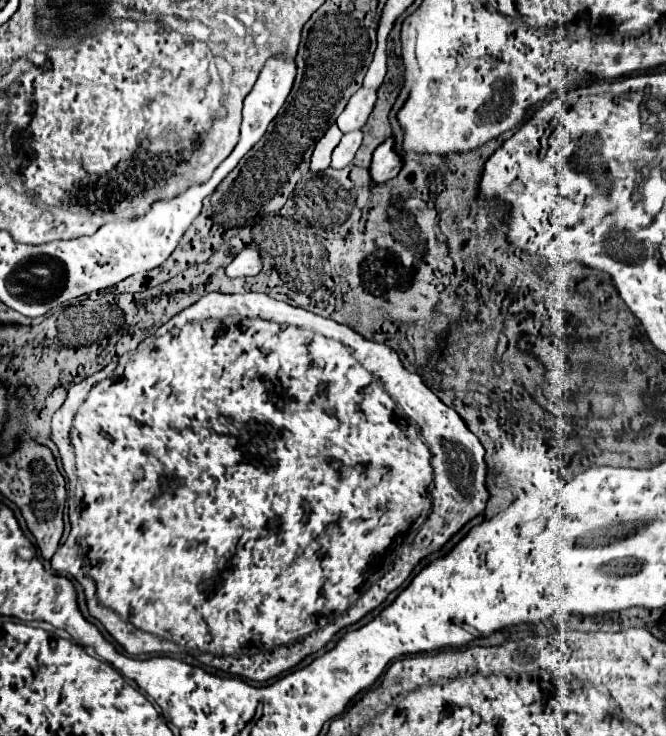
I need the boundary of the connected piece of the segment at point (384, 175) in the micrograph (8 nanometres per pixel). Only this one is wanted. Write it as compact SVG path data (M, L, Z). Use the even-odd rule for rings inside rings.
M389 137L385 143L381 143L371 159L369 165L369 177L373 183L385 183L393 179L401 169L401 159L397 153L393 153L393 139Z

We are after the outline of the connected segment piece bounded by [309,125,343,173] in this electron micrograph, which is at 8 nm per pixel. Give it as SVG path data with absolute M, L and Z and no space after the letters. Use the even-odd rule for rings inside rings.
M331 125L327 129L327 133L317 141L315 145L315 151L313 151L313 157L311 157L311 165L309 169L313 173L319 173L319 171L325 171L329 167L329 161L331 161L331 151L335 149L335 145L341 141L343 133L339 131L337 125Z

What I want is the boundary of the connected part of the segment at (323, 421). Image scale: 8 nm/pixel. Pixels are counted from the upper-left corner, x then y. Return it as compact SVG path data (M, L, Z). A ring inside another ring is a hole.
M211 291L203 295L197 303L179 311L175 317L171 317L169 323L165 323L156 331L155 336L159 337L153 339L151 335L145 341L141 341L137 349L121 355L117 361L117 369L115 369L115 363L109 363L99 373L87 377L87 379L97 379L97 381L89 387L87 399L83 401L83 405L79 405L73 417L71 445L75 449L75 457L71 457L71 445L57 445L63 457L63 467L65 467L67 477L75 481L75 475L77 475L77 481L73 489L69 487L69 497L67 497L69 519L71 519L71 525L73 523L75 525L65 545L61 545L57 553L53 555L51 567L55 571L73 575L79 583L83 583L85 577L91 577L95 581L99 601L95 601L95 593L87 593L89 613L105 625L105 629L115 637L117 643L123 645L127 653L141 655L141 643L147 645L145 637L149 637L149 643L151 643L151 637L157 635L155 639L163 637L169 643L175 643L183 649L191 649L188 653L197 655L199 663L203 665L217 667L221 671L229 671L251 681L273 679L281 675L283 671L293 669L307 655L319 651L339 629L359 621L369 611L379 607L393 589L401 587L401 583L409 577L413 567L423 557L427 557L431 551L441 549L449 541L451 535L455 535L469 519L473 519L485 509L489 495L485 489L487 469L483 461L483 453L485 453L483 445L467 429L465 421L459 417L455 409L451 409L449 405L443 405L443 401L435 397L435 393L423 383L419 375L409 373L403 367L397 351L391 349L389 345L365 339L361 333L357 333L349 325L341 325L333 319L325 319L301 307L293 307L289 303L271 299L267 294L231 295L231 293L219 293L219 291Z

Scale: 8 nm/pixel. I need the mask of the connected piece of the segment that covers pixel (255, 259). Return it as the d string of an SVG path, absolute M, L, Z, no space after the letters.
M245 249L241 251L231 265L225 269L227 277L247 277L247 275L257 275L261 271L261 261L259 261L259 253L255 249Z

